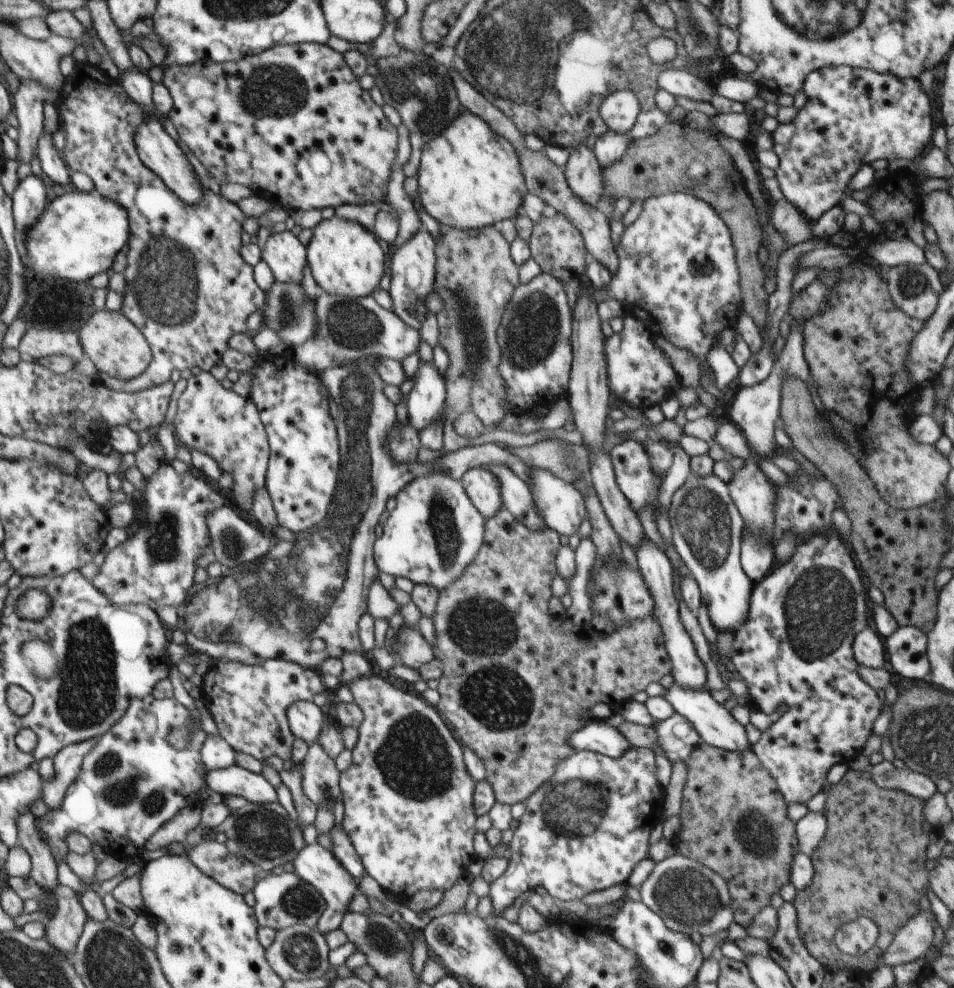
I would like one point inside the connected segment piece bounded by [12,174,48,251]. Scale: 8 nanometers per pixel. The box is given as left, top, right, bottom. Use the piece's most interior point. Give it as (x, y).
(29, 199)

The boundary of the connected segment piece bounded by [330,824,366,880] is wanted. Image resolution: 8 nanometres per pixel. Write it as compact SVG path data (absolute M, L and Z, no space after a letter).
M335 824L330 831L332 852L340 864L358 880L366 875L366 869L357 855L356 849L341 824Z

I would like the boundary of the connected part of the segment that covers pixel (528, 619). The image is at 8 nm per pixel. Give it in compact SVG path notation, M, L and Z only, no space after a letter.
M502 508L491 519L485 519L485 535L483 540L484 543L482 543L476 558L468 565L465 573L451 587L438 591L437 607L431 618L436 629L437 638L430 639L430 642L432 642L436 659L442 661L443 673L439 678L440 682L437 688L440 694L440 701L435 708L443 717L445 723L451 728L458 742L462 744L462 747L470 747L484 762L485 778L488 779L488 782L494 788L496 802L513 805L517 802L526 802L534 793L540 792L544 786L550 783L559 762L566 760L575 752L578 752L572 745L567 743L567 739L572 736L572 733L586 726L586 724L580 722L580 714L590 711L592 707L600 703L607 704L613 713L620 713L622 706L632 700L634 694L645 690L649 684L660 682L666 674L670 674L672 665L665 647L662 627L653 615L626 621L610 636L600 636L600 640L594 640L594 638L586 637L582 627L580 625L575 626L571 618L568 618L566 624L564 624L562 617L548 613L548 600L552 598L552 587L550 585L554 576L559 574L555 563L556 555L558 549L563 546L560 541L560 535L554 529L546 528L539 533L532 532L520 521L517 521L516 517L508 509Z

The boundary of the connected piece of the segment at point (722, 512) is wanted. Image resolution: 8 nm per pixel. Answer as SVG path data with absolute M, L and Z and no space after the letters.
M691 472L688 482L671 498L668 509L676 552L685 564L685 570L696 579L701 590L701 602L706 605L711 624L718 631L736 632L749 619L751 596L755 582L744 572L742 565L743 517L729 495L727 484L716 475L698 477Z

